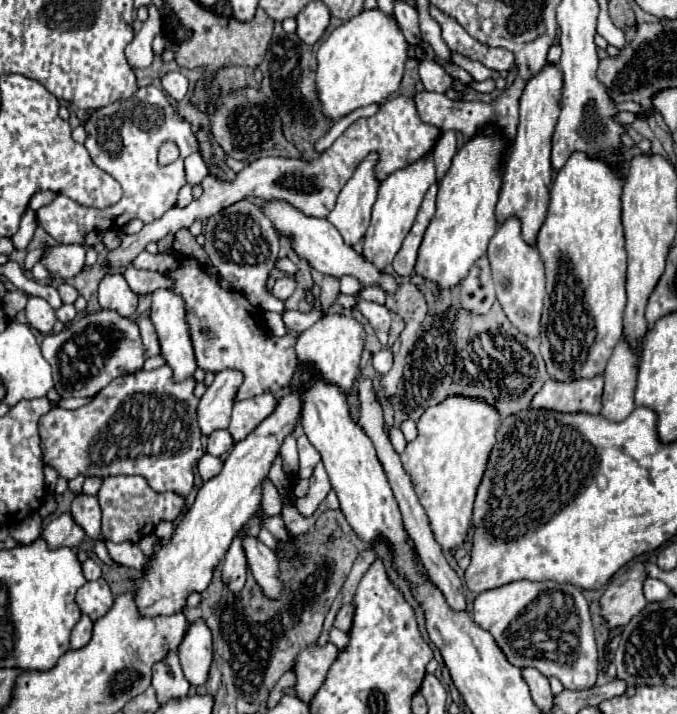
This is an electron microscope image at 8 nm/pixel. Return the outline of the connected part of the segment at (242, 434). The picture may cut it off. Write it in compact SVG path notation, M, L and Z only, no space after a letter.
M260 394L242 402L234 404L234 412L232 412L232 420L228 426L228 432L232 434L232 438L238 442L242 438L246 438L262 420L266 420L274 408L276 408L276 398L272 394Z

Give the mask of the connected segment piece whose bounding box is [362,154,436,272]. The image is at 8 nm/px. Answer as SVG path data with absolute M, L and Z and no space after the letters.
M426 154L424 158L410 164L408 168L396 170L380 184L378 200L374 202L372 208L370 226L364 236L364 252L362 252L362 256L370 260L370 264L374 264L380 272L392 262L392 258L400 250L402 240L410 232L422 204L422 198L432 186L432 182L436 182L434 160L432 160L432 154Z

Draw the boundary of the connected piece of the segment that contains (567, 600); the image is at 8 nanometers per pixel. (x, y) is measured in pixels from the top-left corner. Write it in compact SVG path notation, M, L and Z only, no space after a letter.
M510 582L500 588L486 590L476 596L474 608L472 608L474 622L488 630L498 644L498 648L504 652L506 660L518 668L536 668L548 678L558 678L564 688L568 690L588 690L596 684L598 678L598 650L594 640L594 628L590 620L588 602L582 596L582 590L570 584L558 584L558 582Z

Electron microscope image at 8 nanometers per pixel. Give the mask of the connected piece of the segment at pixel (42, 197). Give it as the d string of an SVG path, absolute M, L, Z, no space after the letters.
M46 190L46 192L36 192L36 194L30 198L30 204L28 204L28 206L30 206L32 210L38 210L38 208L42 208L44 204L48 204L50 200L54 200L54 196L56 196L56 194L50 192L50 190Z

